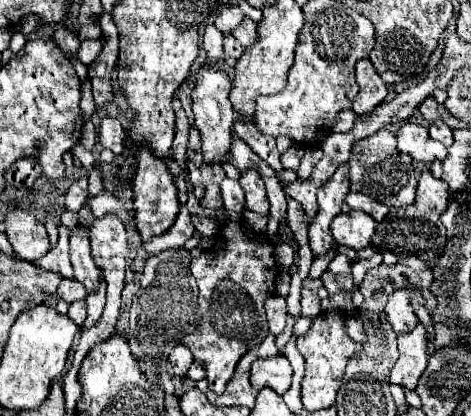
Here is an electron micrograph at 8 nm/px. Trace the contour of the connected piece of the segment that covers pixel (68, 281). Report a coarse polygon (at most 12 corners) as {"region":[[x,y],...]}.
{"region":[[62,278],[58,298],[84,300],[86,288],[76,278]]}

